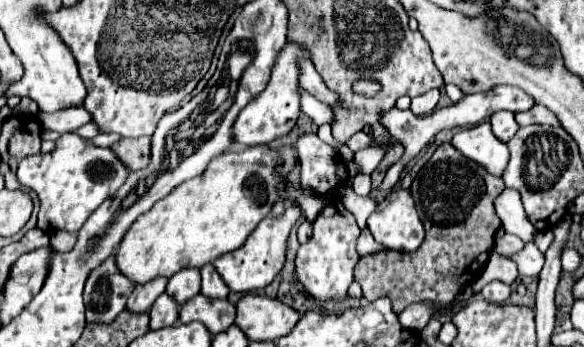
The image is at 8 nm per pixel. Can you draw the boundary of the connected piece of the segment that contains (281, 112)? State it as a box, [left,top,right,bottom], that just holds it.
[234,43,308,145]

